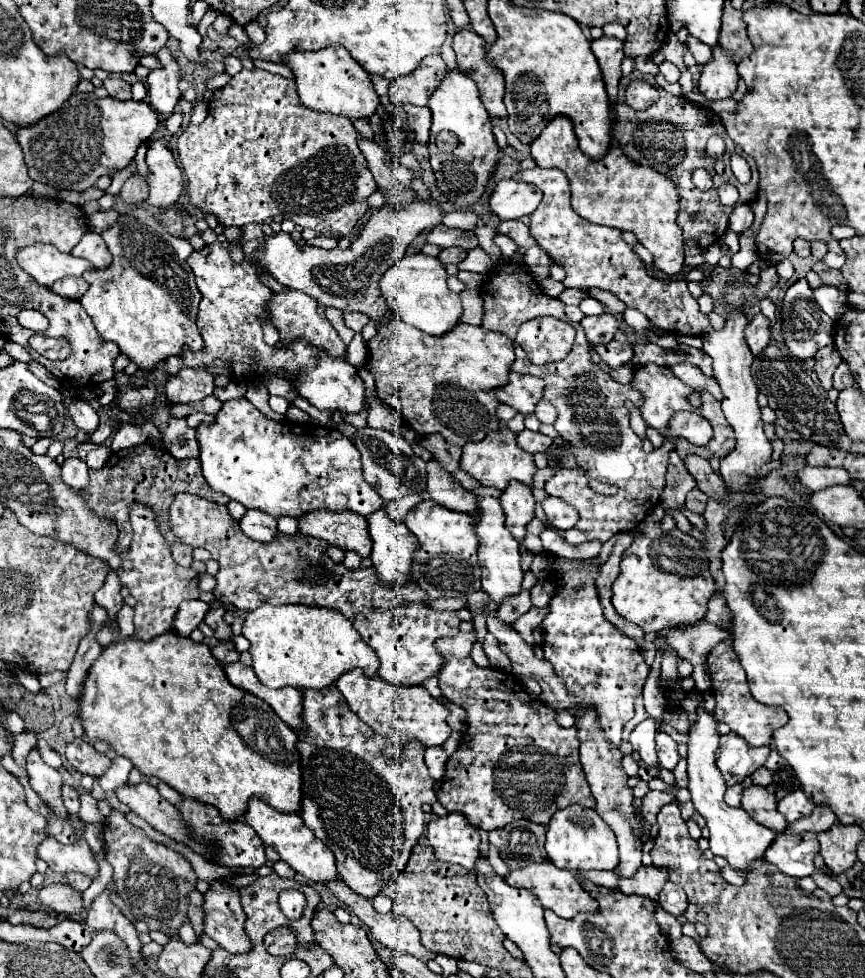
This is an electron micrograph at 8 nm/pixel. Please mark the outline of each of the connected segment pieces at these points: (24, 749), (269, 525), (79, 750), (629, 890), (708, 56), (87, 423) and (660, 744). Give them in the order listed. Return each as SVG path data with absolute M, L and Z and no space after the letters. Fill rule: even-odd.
M26 730L22 734L14 736L14 748L12 748L12 758L18 766L26 766L26 756L28 752L36 746L36 734Z
M246 512L244 518L240 520L240 528L242 532L256 540L256 542L270 542L278 536L278 528L276 528L276 520L270 520L270 516L266 516L264 512Z
M76 738L66 746L66 758L72 766L72 770L80 774L88 774L94 778L104 776L104 772L110 768L110 758L100 754L90 742Z
M642 866L634 876L620 878L616 888L626 896L638 894L638 896L648 896L650 900L658 902L658 894L664 884L666 884L666 868Z
M692 36L688 38L686 44L692 50L692 56L694 56L696 64L708 64L712 60L712 50L706 44L698 44L698 40L694 40Z
M80 398L72 400L72 404L68 406L68 410L70 410L70 416L72 416L74 424L78 428L82 428L86 434L92 434L98 428L100 420L98 420L96 410L90 404L86 404L84 400L80 400Z
M666 732L656 734L656 752L658 752L658 758L660 758L660 766L666 768L666 770L674 770L676 764L680 762L678 744Z

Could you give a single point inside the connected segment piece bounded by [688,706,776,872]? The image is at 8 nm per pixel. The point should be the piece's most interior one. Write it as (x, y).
(734, 835)

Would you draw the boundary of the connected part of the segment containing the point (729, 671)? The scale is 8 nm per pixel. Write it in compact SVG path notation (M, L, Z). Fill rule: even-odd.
M732 638L724 640L710 652L708 656L708 674L712 680L712 694L716 698L716 718L720 722L726 722L732 732L742 736L750 746L766 746L772 742L772 730L782 728L788 722L788 716L782 708L778 706L766 706L760 704L752 698L748 682L746 682L746 672L738 660L738 654L732 648Z

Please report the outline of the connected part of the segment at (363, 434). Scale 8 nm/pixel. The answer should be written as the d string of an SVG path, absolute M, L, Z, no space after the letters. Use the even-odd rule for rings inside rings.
M366 426L364 430L356 432L354 444L362 454L364 480L372 488L376 488L376 492L380 494L380 498L386 504L402 498L408 492L408 488L424 492L424 488L426 488L426 462L412 452L410 444L404 438L390 434L386 430L376 430L376 428Z

